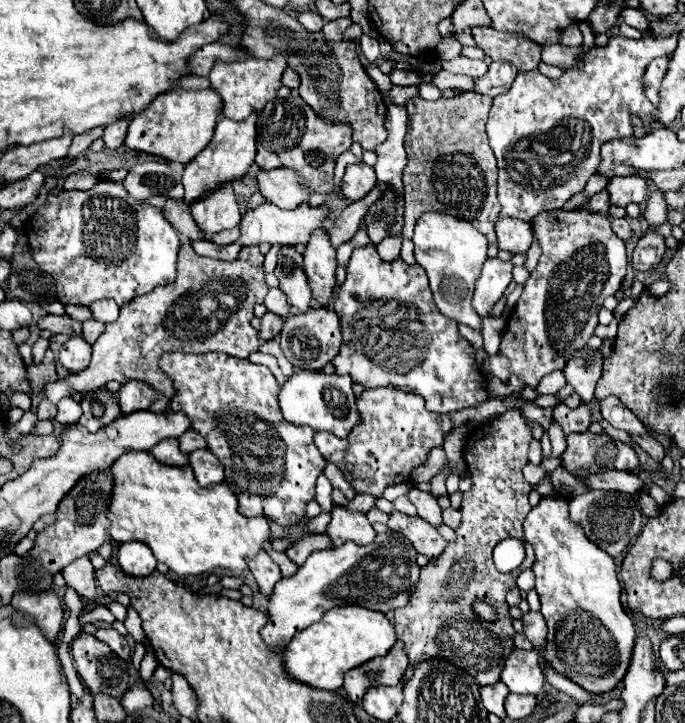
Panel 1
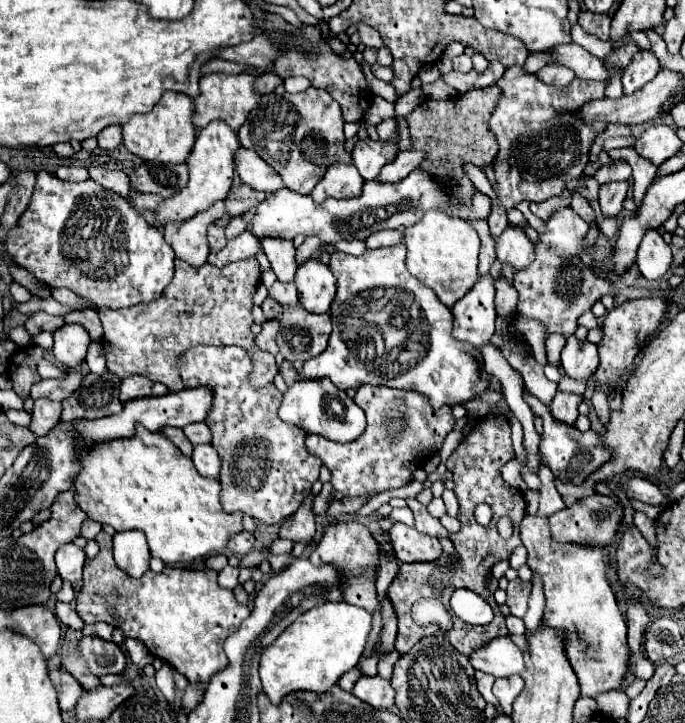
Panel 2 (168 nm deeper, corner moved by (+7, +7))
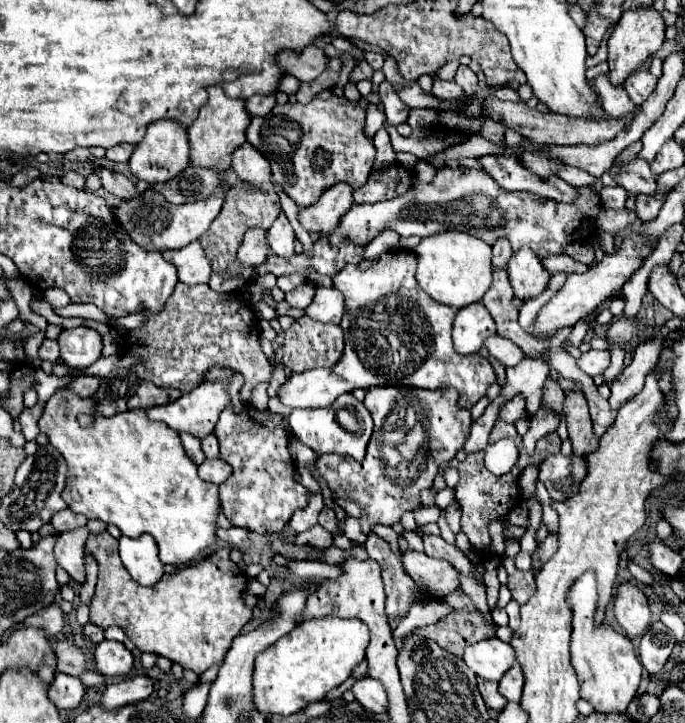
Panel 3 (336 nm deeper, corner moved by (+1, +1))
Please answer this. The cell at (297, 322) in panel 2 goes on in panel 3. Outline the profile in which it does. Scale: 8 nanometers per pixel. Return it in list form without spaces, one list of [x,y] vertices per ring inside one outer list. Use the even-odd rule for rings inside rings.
[[[304,315],[286,331],[286,341],[282,347],[282,361],[290,371],[308,371],[314,367],[330,369],[334,367],[334,363],[338,363],[338,359],[342,357],[342,351],[344,351],[344,333],[338,325],[318,323]]]

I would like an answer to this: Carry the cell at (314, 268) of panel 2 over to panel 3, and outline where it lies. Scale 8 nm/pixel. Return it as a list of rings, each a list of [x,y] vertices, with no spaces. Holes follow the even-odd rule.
[[[316,287],[316,295],[306,307],[306,315],[320,323],[334,323],[340,325],[340,319],[344,315],[344,299],[342,293],[334,287]]]

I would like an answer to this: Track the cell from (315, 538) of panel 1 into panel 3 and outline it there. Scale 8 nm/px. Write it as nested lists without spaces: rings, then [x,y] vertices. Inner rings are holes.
[[[310,493],[310,503],[302,511],[294,511],[294,515],[292,515],[290,523],[288,523],[290,529],[294,533],[308,531],[312,525],[316,525],[316,519],[318,519],[322,507],[324,507],[322,495],[320,493]]]

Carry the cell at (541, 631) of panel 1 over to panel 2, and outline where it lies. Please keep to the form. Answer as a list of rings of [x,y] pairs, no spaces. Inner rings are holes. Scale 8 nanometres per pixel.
[[[520,579],[510,581],[510,585],[506,589],[506,593],[508,593],[506,605],[510,607],[514,617],[522,619],[526,615],[526,611],[528,611],[528,599],[530,599],[530,589],[532,589],[532,583],[524,583]]]

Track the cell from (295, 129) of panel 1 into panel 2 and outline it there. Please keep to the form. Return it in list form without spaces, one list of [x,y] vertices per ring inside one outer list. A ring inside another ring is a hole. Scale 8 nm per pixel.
[[[306,89],[302,93],[268,93],[260,105],[252,109],[246,123],[238,131],[242,147],[256,151],[296,193],[310,195],[314,185],[334,163],[352,163],[344,149],[344,119],[338,101],[324,89]]]

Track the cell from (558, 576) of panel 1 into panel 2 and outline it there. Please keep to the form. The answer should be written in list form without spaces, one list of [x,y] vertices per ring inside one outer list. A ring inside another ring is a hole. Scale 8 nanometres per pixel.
[[[526,515],[520,523],[520,537],[528,549],[528,567],[542,579],[542,591],[546,597],[544,625],[558,629],[566,637],[566,657],[580,681],[580,695],[594,697],[608,689],[618,689],[628,671],[628,645],[626,645],[626,621],[616,605],[614,593],[606,577],[606,563],[602,549],[582,543],[558,543],[552,541],[546,515]]]

